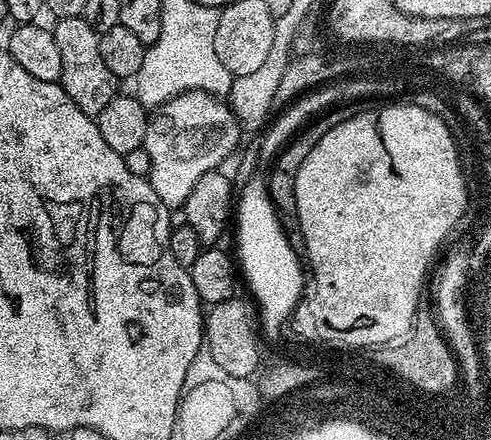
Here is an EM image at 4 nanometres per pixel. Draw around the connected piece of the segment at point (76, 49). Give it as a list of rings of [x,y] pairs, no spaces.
[[[84,16],[60,18],[56,22],[57,26],[52,26],[51,32],[55,43],[59,43],[59,51],[63,55],[62,76],[65,92],[83,112],[98,115],[114,97],[118,96],[119,81],[103,61],[98,30],[93,30],[85,20]]]

